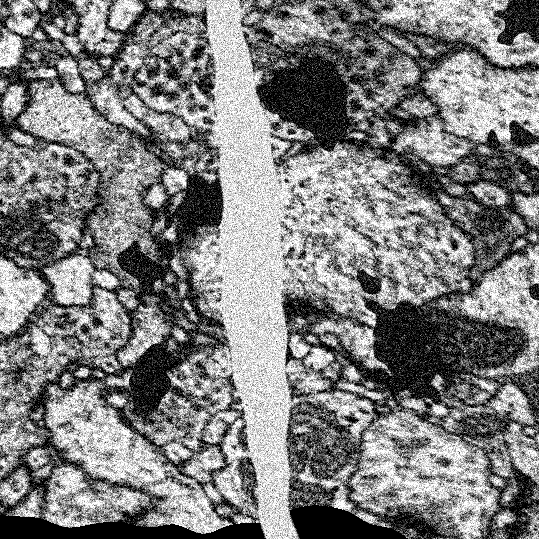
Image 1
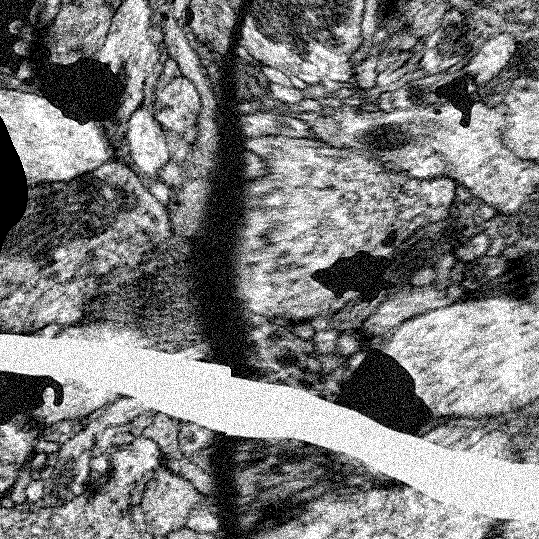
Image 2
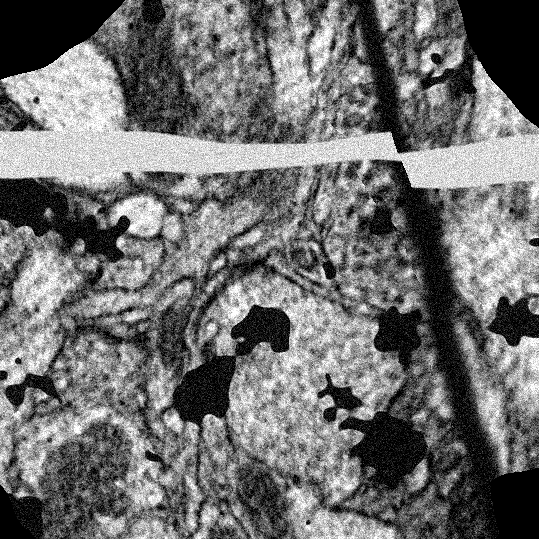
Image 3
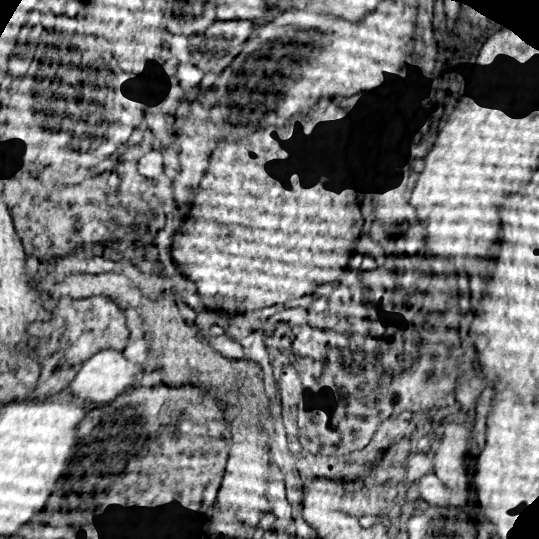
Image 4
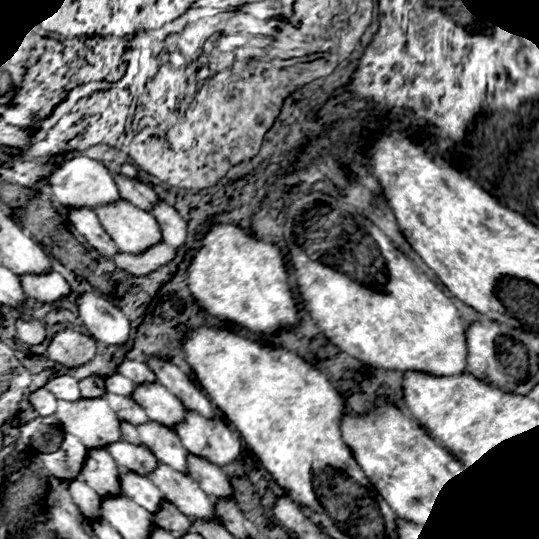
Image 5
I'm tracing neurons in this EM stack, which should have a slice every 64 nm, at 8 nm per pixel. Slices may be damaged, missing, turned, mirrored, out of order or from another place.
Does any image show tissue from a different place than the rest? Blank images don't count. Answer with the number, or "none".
5

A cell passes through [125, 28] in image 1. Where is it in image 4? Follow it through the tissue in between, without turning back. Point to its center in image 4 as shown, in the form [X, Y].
[375, 501]

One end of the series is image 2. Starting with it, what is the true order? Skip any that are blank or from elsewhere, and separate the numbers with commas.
2, 3, 4, 1

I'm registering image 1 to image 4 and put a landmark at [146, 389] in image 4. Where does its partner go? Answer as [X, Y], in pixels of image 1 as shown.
[71, 243]

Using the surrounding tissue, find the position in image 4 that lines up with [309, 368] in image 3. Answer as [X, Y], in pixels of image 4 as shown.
[287, 236]

